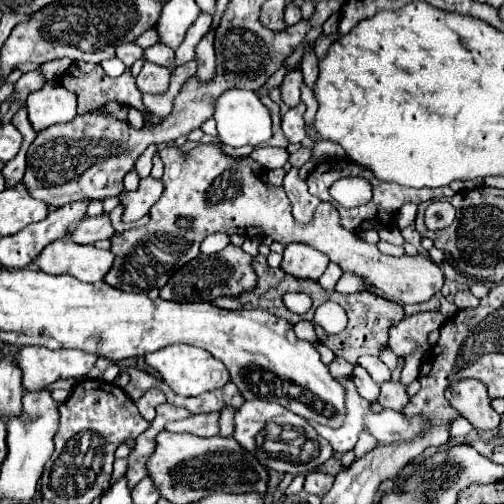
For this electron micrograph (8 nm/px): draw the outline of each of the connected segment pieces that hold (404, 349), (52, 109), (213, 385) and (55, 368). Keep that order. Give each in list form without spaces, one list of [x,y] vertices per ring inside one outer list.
[[[417,313],[407,315],[401,323],[389,329],[389,347],[399,357],[405,359],[415,351],[429,349],[429,333],[443,325],[445,317],[441,313]]]
[[[51,81],[27,97],[27,113],[35,131],[43,131],[55,123],[71,121],[77,115],[75,107],[75,95],[65,91],[59,83]]]
[[[171,345],[171,347],[159,349],[157,353],[145,355],[145,361],[149,367],[159,371],[161,379],[177,395],[183,395],[183,397],[199,397],[207,391],[221,389],[229,381],[229,373],[227,373],[225,365],[221,365],[221,361],[217,361],[205,349],[197,349],[197,347],[189,347],[189,345]]]
[[[27,345],[27,347],[21,347],[21,353],[17,357],[17,365],[23,371],[23,389],[35,391],[35,389],[51,385],[57,379],[85,377],[93,369],[93,365],[95,365],[97,359],[99,359],[97,355],[93,355],[93,353],[81,353],[79,349],[55,349],[55,351],[51,351],[47,347]]]

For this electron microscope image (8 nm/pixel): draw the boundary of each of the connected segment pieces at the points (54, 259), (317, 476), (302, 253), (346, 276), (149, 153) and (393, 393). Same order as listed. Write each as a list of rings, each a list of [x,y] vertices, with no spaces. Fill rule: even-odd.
[[[67,239],[53,241],[37,257],[41,271],[51,275],[71,275],[85,283],[97,283],[109,273],[113,253],[95,245],[77,245]]]
[[[307,473],[305,477],[305,491],[307,493],[313,493],[313,495],[319,495],[323,497],[333,485],[333,475],[327,475],[327,473]]]
[[[289,243],[283,251],[281,269],[293,277],[301,279],[319,279],[329,265],[329,259],[317,249],[305,243]]]
[[[343,273],[341,279],[335,285],[335,291],[339,291],[339,293],[359,293],[359,291],[365,291],[365,287],[367,285],[359,277],[353,277],[353,273]]]
[[[149,145],[149,149],[137,159],[135,169],[137,169],[139,177],[147,177],[147,175],[149,175],[149,171],[151,171],[151,161],[153,161],[155,153],[157,153],[157,147],[155,147],[155,145]]]
[[[389,381],[389,383],[381,385],[381,395],[379,395],[381,407],[403,411],[407,403],[409,403],[409,395],[407,395],[407,387],[403,383]]]

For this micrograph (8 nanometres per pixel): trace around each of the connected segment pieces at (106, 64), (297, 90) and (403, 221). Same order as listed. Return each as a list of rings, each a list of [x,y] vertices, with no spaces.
[[[117,57],[102,61],[100,65],[103,67],[105,73],[113,78],[120,76],[126,69],[124,63]]]
[[[299,69],[285,75],[281,83],[281,97],[289,107],[295,107],[301,101],[301,85],[303,85],[303,73]]]
[[[405,203],[399,209],[399,213],[397,213],[397,225],[399,225],[399,229],[407,227],[415,219],[415,209],[417,209],[417,205],[413,205],[413,203]]]

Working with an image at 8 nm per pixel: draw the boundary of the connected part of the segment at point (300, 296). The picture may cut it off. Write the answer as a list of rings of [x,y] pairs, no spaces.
[[[285,293],[283,295],[283,303],[295,315],[305,315],[313,305],[311,297],[305,295],[305,293]]]

